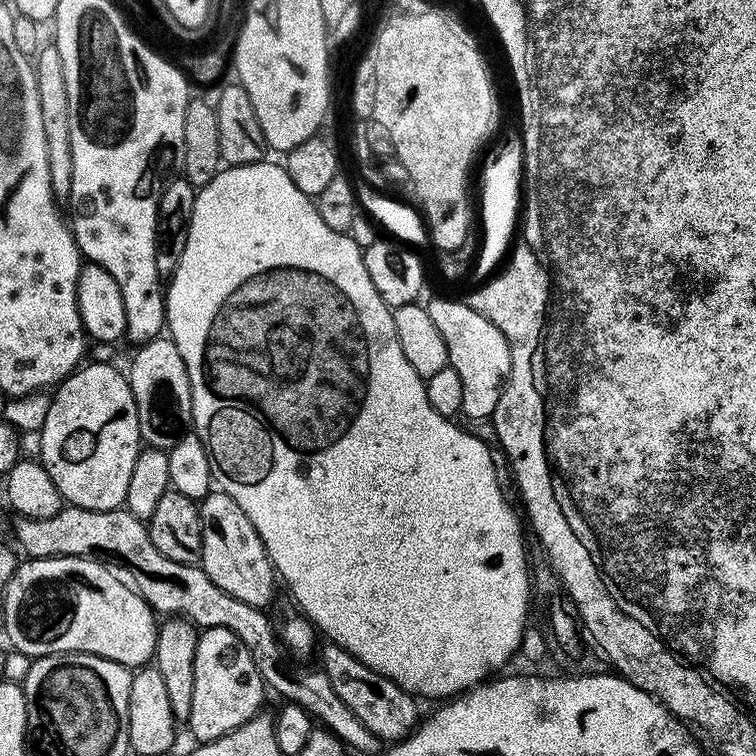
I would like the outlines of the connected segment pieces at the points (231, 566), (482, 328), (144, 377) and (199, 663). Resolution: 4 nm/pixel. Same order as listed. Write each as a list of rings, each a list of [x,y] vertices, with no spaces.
[[[213,490],[199,501],[200,521],[202,522],[202,550],[200,564],[205,574],[226,594],[238,598],[255,608],[267,609],[278,585],[278,573],[272,567],[266,546],[254,530],[254,522],[246,518],[246,510],[230,498],[230,494]]]
[[[463,299],[427,301],[426,307],[430,318],[434,318],[434,326],[438,326],[442,334],[442,342],[446,342],[450,367],[458,370],[458,378],[462,378],[463,415],[491,418],[498,406],[500,392],[504,389],[504,381],[512,369],[510,346],[502,330],[478,314],[478,310],[470,310]]]
[[[170,338],[149,340],[135,351],[132,369],[127,369],[126,375],[138,410],[141,441],[150,448],[173,448],[192,423],[192,387],[186,362],[182,362],[182,354]]]
[[[206,628],[200,632],[198,646],[194,650],[194,703],[190,706],[190,718],[186,722],[186,728],[192,731],[193,741],[217,740],[261,715],[264,692],[264,679],[260,677],[258,666],[254,666],[254,658],[250,658],[250,650],[246,650],[238,634],[228,628]]]

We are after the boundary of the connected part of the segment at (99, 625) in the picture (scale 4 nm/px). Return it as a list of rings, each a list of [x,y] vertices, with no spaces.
[[[47,556],[44,560],[28,558],[17,563],[16,573],[10,578],[6,594],[2,598],[4,604],[4,632],[13,649],[31,658],[38,656],[63,656],[65,652],[85,652],[91,656],[101,656],[107,660],[118,662],[129,670],[139,670],[149,663],[156,655],[156,637],[158,635],[158,616],[152,607],[140,597],[130,586],[123,584],[115,574],[96,558],[81,558],[78,556]]]

